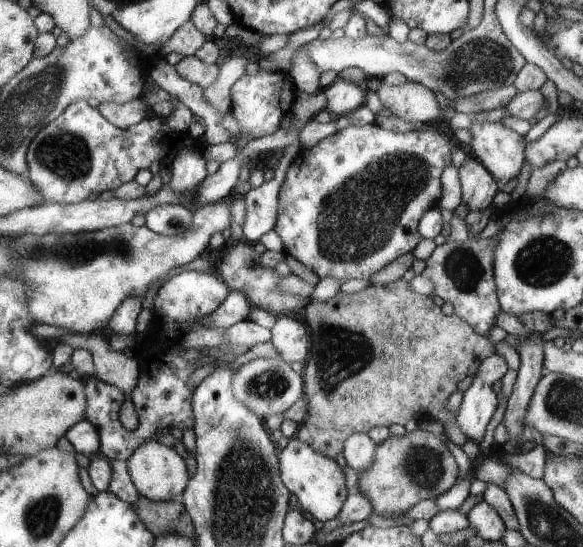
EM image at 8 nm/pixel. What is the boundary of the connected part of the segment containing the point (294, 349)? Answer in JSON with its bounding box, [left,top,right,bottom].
[271,315,309,365]

